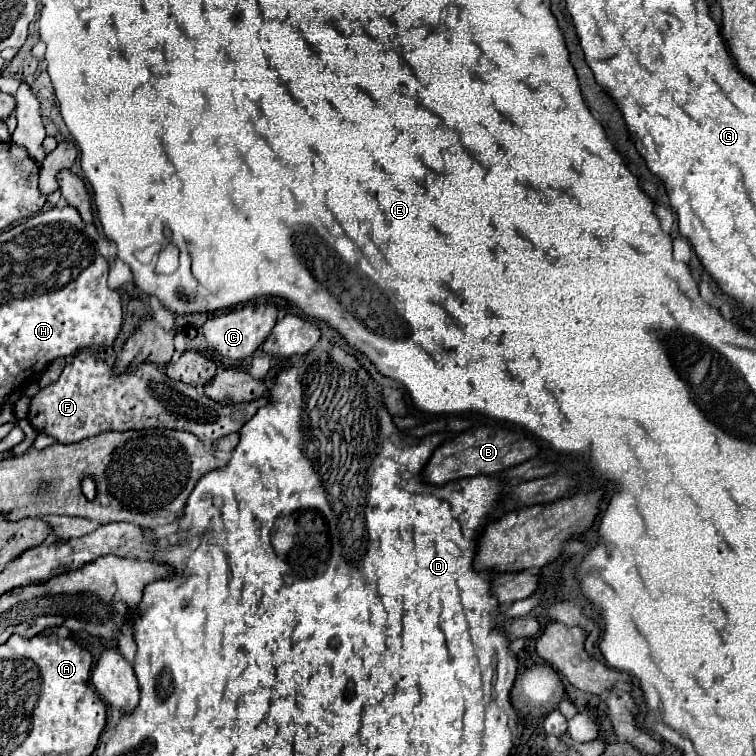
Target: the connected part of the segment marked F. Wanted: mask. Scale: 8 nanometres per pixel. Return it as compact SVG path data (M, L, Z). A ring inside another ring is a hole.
M88 350L74 356L74 360L64 368L58 382L42 388L32 400L28 410L28 422L36 432L48 434L56 438L62 444L80 442L84 438L98 436L102 432L126 432L126 430L146 430L146 428L174 428L184 430L200 440L218 440L222 436L228 436L232 432L240 432L240 428L256 414L258 408L270 404L270 396L244 402L244 404L220 404L212 398L198 394L194 386L184 386L184 382L172 382L166 378L164 370L156 368L154 364L144 364L138 370L132 370L122 376L112 374L112 366L108 366L104 360L94 358Z

